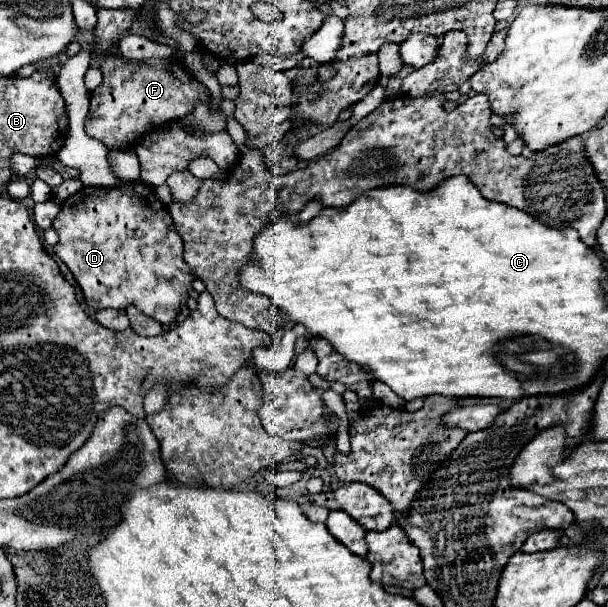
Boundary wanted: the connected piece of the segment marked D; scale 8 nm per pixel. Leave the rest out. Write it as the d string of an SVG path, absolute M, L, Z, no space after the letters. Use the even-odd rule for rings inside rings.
M143 182L123 184L121 188L107 188L107 190L85 190L79 194L69 196L57 218L53 220L53 228L59 234L59 242L53 246L55 254L67 264L73 272L77 284L83 290L87 304L95 310L101 308L127 308L129 304L137 304L137 308L153 316L161 324L173 324L179 310L185 308L189 300L189 292L193 290L193 274L183 260L183 244L181 236L177 234L171 214L167 206L157 198L155 190Z

